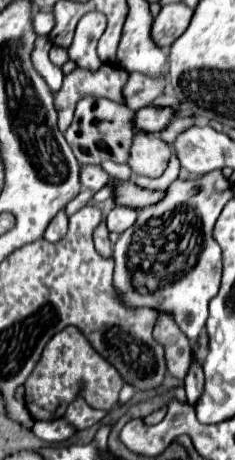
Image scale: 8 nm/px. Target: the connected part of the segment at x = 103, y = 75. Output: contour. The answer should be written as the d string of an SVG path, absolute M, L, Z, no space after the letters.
M102 65L96 71L88 69L74 69L70 75L64 77L64 83L60 91L54 95L54 107L58 114L58 128L62 133L68 129L68 125L74 119L76 103L80 101L80 95L96 95L112 99L114 103L124 103L124 83L128 81L128 71L124 71L118 65Z

